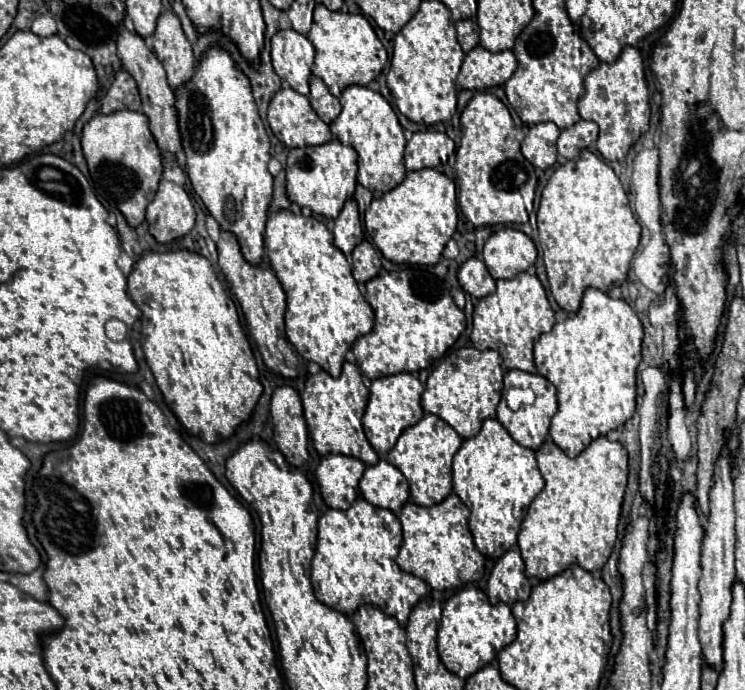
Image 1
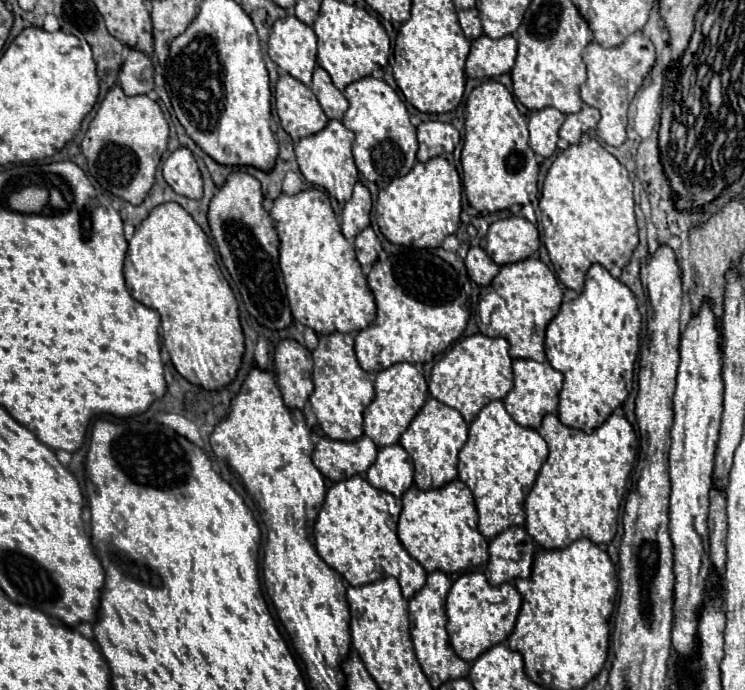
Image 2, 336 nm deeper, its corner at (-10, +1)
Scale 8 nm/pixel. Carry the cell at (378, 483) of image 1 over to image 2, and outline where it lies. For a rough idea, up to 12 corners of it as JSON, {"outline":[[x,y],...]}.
{"outline":[[400,444],[378,450],[366,480],[394,496],[414,484]]}

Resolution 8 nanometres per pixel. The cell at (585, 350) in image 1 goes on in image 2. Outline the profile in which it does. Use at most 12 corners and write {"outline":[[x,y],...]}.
{"outline":[[592,264],[546,326],[558,418],[592,432],[632,390],[642,316]]}

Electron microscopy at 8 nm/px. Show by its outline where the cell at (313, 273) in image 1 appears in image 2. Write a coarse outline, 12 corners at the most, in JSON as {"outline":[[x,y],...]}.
{"outline":[[328,194],[272,208],[296,322],[364,330],[374,296]]}

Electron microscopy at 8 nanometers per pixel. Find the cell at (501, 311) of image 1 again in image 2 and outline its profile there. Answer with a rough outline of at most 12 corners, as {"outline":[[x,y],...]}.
{"outline":[[542,260],[502,266],[481,299],[486,336],[544,362],[562,290]]}

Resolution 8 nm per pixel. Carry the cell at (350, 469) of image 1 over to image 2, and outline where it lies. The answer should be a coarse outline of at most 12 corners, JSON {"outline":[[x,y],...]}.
{"outline":[[322,438],[312,462],[330,482],[366,472],[376,444]]}

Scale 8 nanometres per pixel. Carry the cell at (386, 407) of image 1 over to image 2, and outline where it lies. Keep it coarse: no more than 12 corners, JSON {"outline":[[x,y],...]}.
{"outline":[[408,362],[376,374],[364,434],[378,448],[398,442],[428,398]]}

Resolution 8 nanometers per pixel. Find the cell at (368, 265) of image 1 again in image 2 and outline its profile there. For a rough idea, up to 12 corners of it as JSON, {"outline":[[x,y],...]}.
{"outline":[[368,226],[356,236],[356,258],[374,264],[382,250]]}

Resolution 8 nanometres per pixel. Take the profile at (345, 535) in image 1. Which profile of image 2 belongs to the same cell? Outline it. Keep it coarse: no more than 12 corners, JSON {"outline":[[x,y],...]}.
{"outline":[[362,476],[330,484],[316,550],[352,586],[426,570],[396,536],[400,498]]}

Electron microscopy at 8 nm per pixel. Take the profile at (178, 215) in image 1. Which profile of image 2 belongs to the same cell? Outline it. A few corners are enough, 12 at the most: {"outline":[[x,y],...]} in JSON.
{"outline":[[178,146],[162,166],[174,192],[202,198],[202,174],[192,152]]}

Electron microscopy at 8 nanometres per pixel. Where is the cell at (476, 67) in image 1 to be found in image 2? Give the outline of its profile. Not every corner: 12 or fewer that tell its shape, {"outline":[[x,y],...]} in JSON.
{"outline":[[514,36],[472,40],[466,76],[508,74],[516,60]]}

